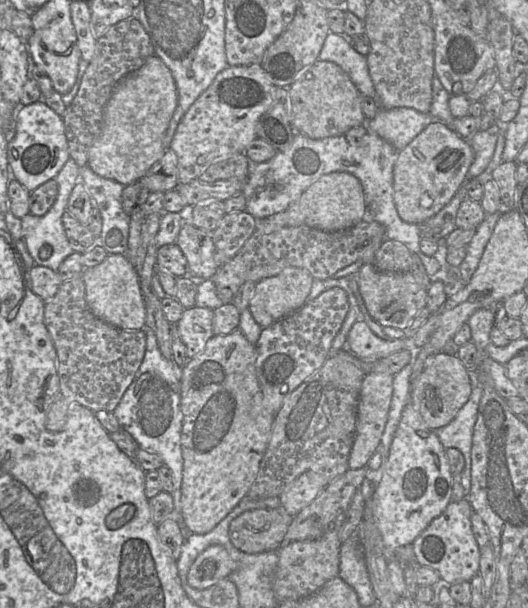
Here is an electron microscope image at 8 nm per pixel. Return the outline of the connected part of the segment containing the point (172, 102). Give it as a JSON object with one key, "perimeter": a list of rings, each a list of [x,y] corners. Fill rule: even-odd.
{"perimeter":[[[156,55],[115,86],[103,111],[99,136],[88,152],[87,165],[97,175],[124,186],[139,181],[164,155],[163,138],[177,106],[177,88],[168,67]]]}

